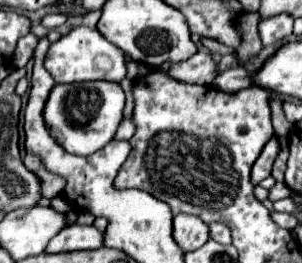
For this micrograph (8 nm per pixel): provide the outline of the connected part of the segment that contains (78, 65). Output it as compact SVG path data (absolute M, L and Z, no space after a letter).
M76 26L58 42L50 44L44 68L52 74L58 84L86 82L86 80L110 80L120 82L126 76L126 56L120 48L110 44L98 30L88 26Z

